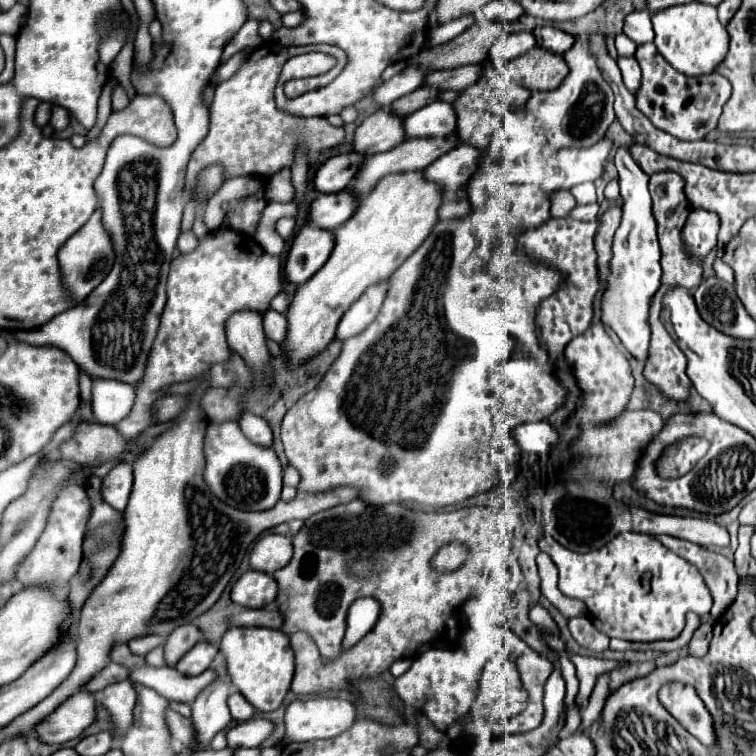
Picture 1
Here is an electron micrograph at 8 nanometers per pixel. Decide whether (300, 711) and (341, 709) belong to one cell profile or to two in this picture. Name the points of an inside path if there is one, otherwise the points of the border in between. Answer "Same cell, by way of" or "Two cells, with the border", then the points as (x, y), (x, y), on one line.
Same cell, by way of (320, 717)

